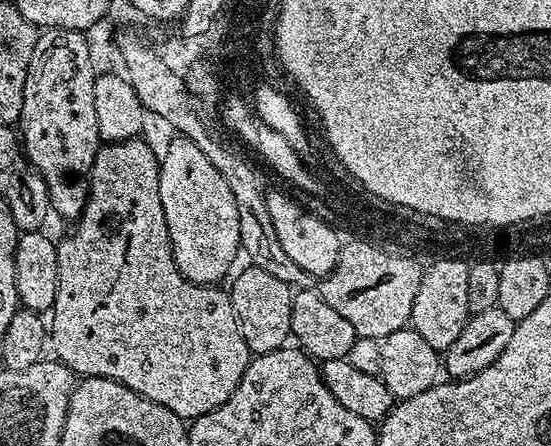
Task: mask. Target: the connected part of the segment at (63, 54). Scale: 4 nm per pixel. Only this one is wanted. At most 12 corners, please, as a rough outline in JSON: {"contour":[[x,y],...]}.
{"contour":[[39,31],[20,139],[69,222],[100,147],[83,33]]}

